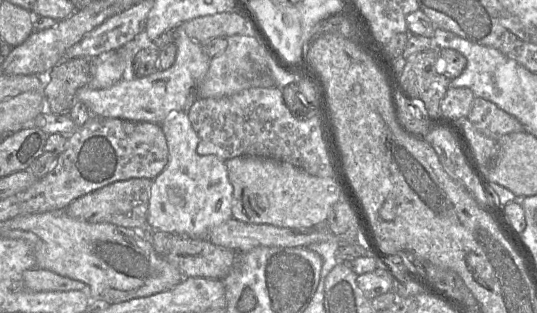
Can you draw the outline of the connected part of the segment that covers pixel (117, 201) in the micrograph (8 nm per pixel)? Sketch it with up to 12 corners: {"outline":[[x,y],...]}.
{"outline":[[152,180],[116,181],[72,201],[65,213],[143,229]]}

